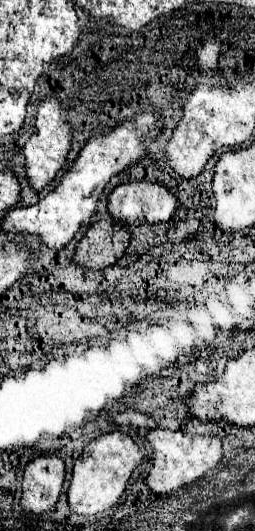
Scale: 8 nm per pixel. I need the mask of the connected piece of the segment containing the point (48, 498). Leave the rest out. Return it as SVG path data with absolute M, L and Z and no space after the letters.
M38 456L28 462L22 480L20 506L36 514L50 510L60 496L64 474L64 462L58 456Z

